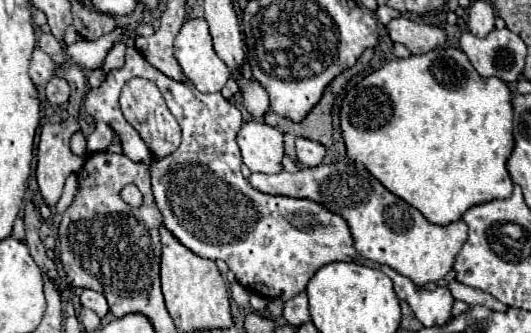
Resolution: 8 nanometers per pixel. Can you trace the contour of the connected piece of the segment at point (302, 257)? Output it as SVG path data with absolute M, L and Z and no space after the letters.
M127 48L123 68L109 72L107 78L105 78L105 82L103 82L99 88L91 88L91 90L85 94L85 112L87 112L95 122L109 124L109 126L115 130L115 134L117 134L119 140L121 140L121 146L123 146L123 154L125 154L125 156L129 156L129 158L135 160L135 162L149 162L149 154L139 154L137 138L131 136L131 134L137 134L137 132L133 132L135 128L123 118L123 114L121 114L121 110L119 110L119 92L121 92L121 88L125 86L125 82L129 82L129 80L135 78L135 76L147 78L147 80L151 80L151 82L157 84L157 88L159 88L161 94L165 96L165 102L167 102L171 114L177 116L177 122L179 122L179 126L181 126L181 130L183 130L183 142L181 142L181 146L179 146L171 156L167 156L167 158L163 158L163 160L151 162L151 182L153 182L155 202L157 202L157 206L159 206L159 210L161 210L161 214L163 214L163 222L165 222L167 230L173 232L183 246L187 246L189 250L193 250L193 252L195 252L197 256L201 256L201 258L223 258L223 260L229 264L229 268L235 272L237 280L239 280L247 290L253 292L253 288L255 288L255 292L263 294L265 298L281 298L281 300L289 300L293 294L305 290L309 278L311 278L321 266L325 266L325 264L329 264L329 262L337 262L337 260L345 260L345 262L359 260L359 262L365 262L365 260L357 254L357 250L355 250L355 246L353 246L353 236L351 236L351 232L349 232L349 224L345 222L345 218L341 218L339 214L333 214L333 212L327 210L323 204L319 204L319 202L315 202L315 200L309 200L309 198L287 198L287 196L263 194L263 192L255 190L255 188L243 178L243 174L241 174L241 150L239 150L239 146L237 146L237 134L239 134L239 128L241 128L241 124L243 124L243 118L241 118L241 112L239 112L231 102L227 102L227 100L221 96L221 92L203 94L203 92L199 92L191 82L175 82L175 80L167 78L163 72L159 72L157 68L153 68L153 66L139 54L137 48Z

